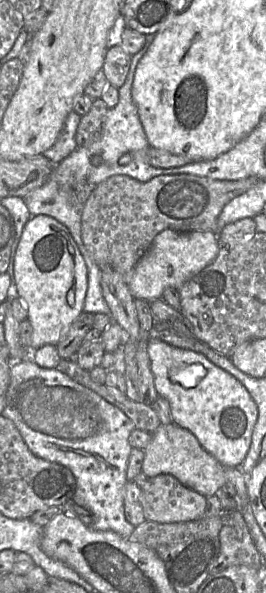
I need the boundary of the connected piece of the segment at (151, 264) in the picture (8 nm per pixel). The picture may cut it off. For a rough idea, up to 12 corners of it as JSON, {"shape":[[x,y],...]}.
{"shape":[[210,231],[160,232],[126,279],[134,299],[162,298],[210,265]]}

